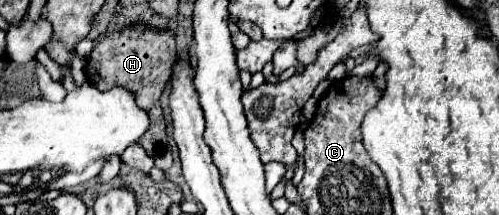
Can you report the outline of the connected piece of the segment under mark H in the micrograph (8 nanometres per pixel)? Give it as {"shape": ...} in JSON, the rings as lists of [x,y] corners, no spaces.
{"shape":[[[137,24],[137,26],[125,28],[123,32],[113,32],[105,38],[99,38],[95,42],[95,48],[87,64],[87,76],[91,84],[95,84],[99,90],[109,90],[115,84],[127,86],[129,90],[135,92],[137,104],[151,114],[151,126],[145,132],[145,138],[139,140],[139,144],[153,158],[155,166],[161,170],[169,170],[173,164],[171,144],[167,136],[167,122],[165,122],[159,98],[163,94],[165,84],[171,78],[175,60],[177,60],[177,48],[175,48],[173,32],[161,32],[143,24]]]}

